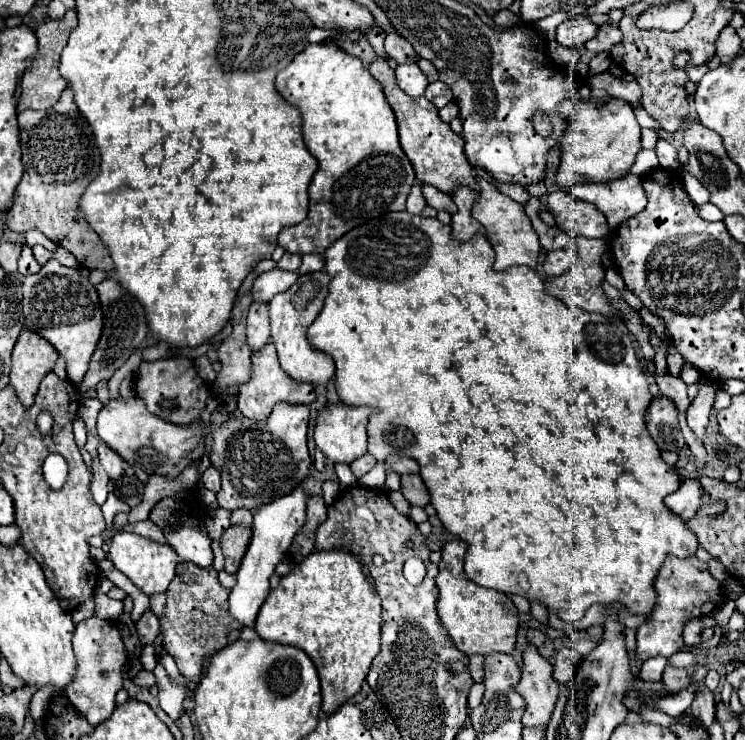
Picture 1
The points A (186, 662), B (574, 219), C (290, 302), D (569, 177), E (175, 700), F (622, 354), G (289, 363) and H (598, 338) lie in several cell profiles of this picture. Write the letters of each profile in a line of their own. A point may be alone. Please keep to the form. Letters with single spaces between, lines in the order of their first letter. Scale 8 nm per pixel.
A
B
C G
D
E
F H

